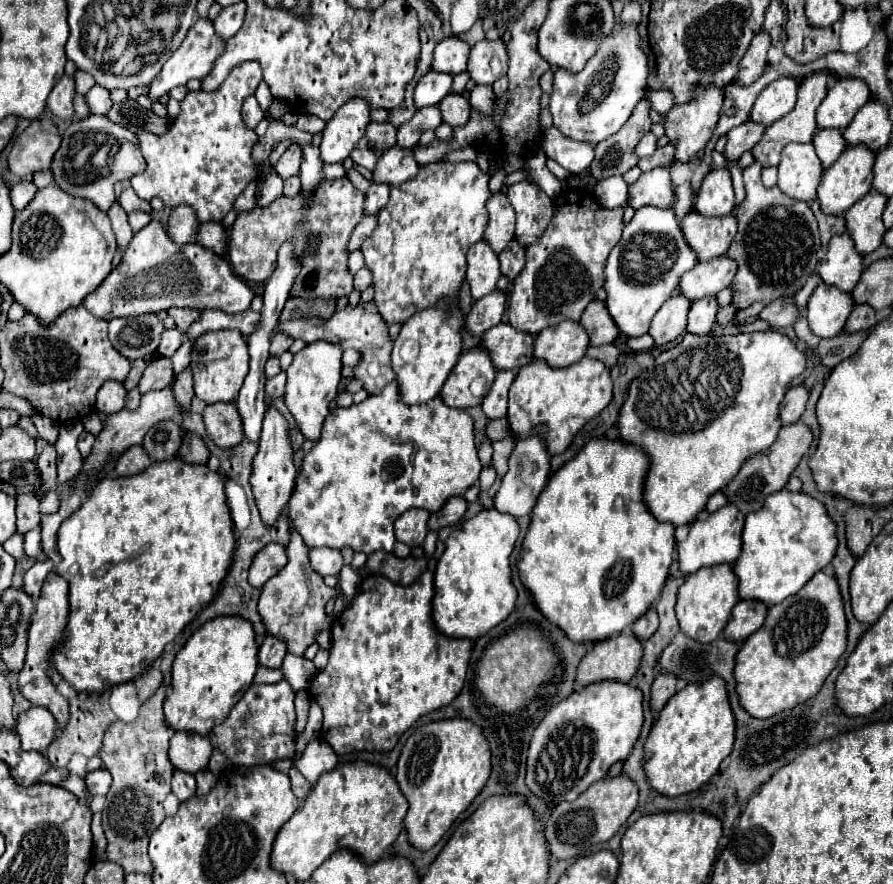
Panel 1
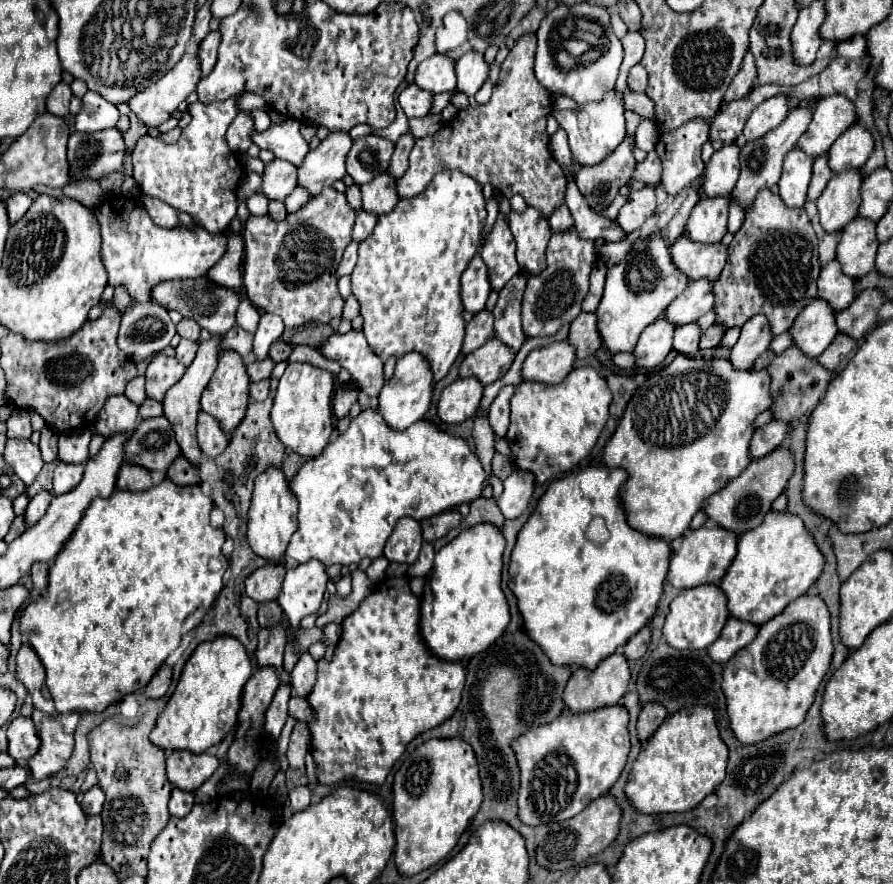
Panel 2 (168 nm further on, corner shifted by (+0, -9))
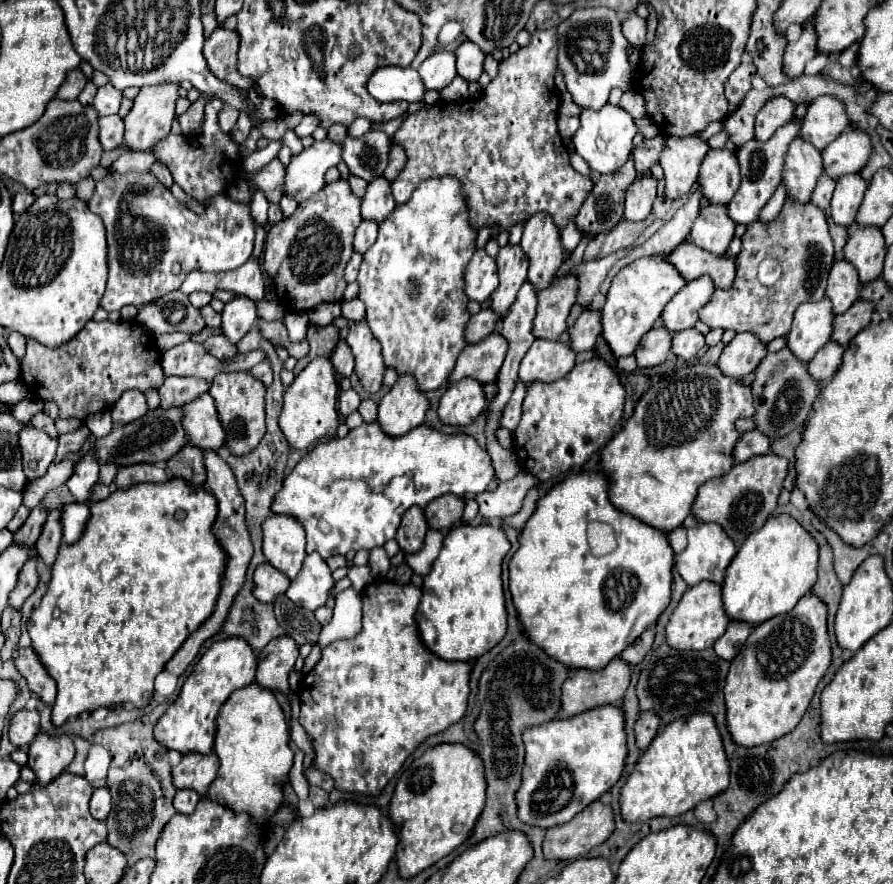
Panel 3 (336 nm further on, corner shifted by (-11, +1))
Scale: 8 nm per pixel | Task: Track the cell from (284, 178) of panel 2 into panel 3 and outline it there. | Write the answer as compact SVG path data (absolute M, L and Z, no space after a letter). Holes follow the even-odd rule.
M274 158L258 174L252 176L254 186L260 188L266 194L266 198L274 204L278 204L280 198L284 196L284 170L286 170L286 166L278 158Z

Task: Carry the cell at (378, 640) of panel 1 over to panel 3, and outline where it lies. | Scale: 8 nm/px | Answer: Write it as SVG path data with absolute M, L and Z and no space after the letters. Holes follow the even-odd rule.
M374 580L368 584L362 590L362 632L354 640L336 640L328 644L314 670L302 678L298 722L304 726L316 748L314 766L330 774L338 790L378 794L420 742L430 734L446 730L466 712L472 666L468 662L442 660L422 646L414 618L420 598L422 590L414 584L400 586L388 580Z

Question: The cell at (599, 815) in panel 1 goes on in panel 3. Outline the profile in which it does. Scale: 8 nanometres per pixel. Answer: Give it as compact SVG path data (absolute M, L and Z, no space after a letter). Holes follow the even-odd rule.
M596 800L592 802L592 806L588 806L588 810L576 814L572 822L548 828L544 838L544 856L548 860L576 860L588 854L592 848L604 844L612 836L612 832L614 832L614 810L610 804L602 804L600 800Z

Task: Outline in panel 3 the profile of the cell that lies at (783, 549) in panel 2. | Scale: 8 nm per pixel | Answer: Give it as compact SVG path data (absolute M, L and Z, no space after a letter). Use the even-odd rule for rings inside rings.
M778 514L754 534L750 534L726 570L722 584L724 610L734 620L744 620L754 626L788 612L816 584L818 544L798 520L790 514Z

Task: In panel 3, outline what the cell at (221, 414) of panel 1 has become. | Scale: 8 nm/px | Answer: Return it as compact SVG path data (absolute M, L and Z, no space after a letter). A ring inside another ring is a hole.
M208 392L184 406L184 428L188 430L190 442L198 448L218 450L224 444L224 426Z

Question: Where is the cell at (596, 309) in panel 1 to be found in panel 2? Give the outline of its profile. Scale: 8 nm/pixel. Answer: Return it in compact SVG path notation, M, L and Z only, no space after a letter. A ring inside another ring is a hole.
M581 312L569 330L567 342L575 348L577 358L587 358L601 348L601 336L597 336L597 318L595 314Z

